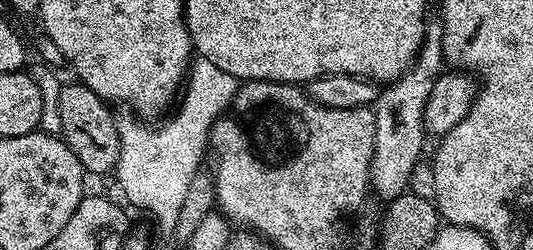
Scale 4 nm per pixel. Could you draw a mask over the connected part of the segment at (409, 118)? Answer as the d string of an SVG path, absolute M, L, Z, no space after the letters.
M439 20L428 21L427 30L423 33L423 43L418 56L410 68L395 79L384 85L379 98L373 107L375 111L375 135L373 136L373 156L371 157L371 177L369 186L383 197L390 200L404 193L411 182L411 173L423 154L423 134L425 127L425 104L435 90L439 75L444 73L443 61L443 23Z

